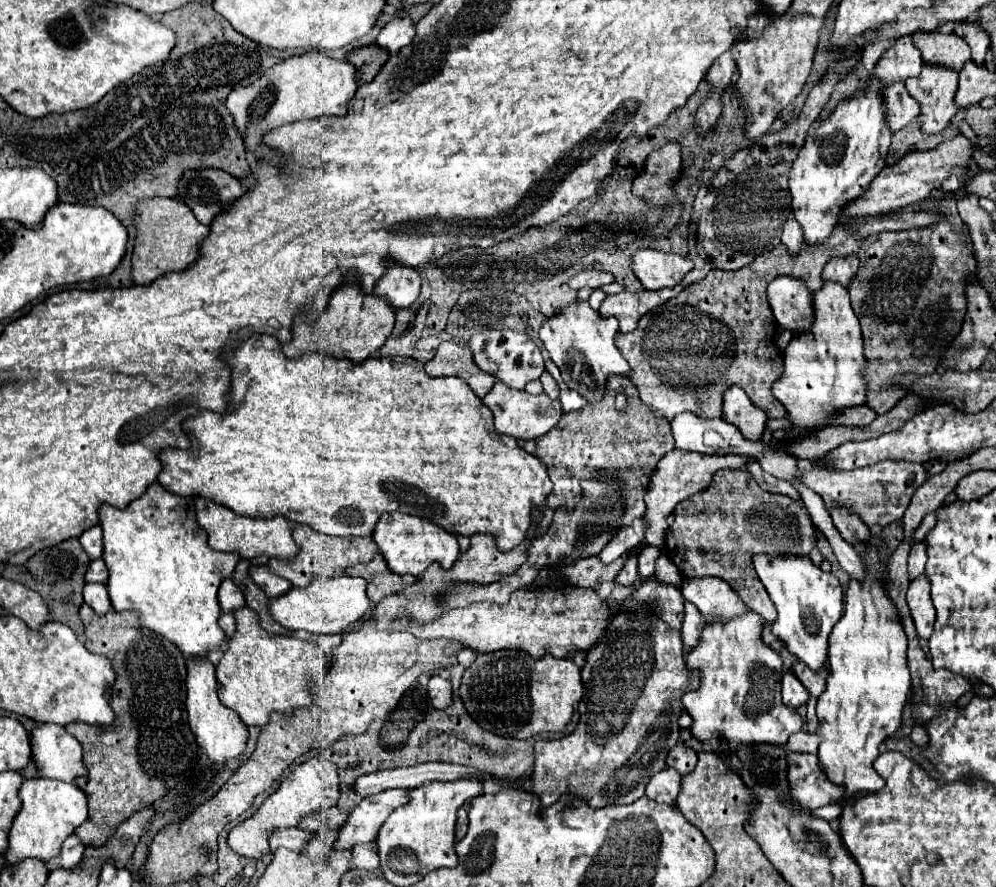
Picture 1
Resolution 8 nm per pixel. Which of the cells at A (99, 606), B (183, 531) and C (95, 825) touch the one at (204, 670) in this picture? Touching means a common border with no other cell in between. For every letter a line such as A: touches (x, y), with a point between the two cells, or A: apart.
A: apart
B: touches (196, 658)
C: touches (186, 710)

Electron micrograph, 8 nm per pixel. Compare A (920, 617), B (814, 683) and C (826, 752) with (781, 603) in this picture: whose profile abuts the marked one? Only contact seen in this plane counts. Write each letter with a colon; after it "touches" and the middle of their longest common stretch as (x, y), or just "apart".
A: apart
B: touches (810, 667)
C: touches (832, 628)

